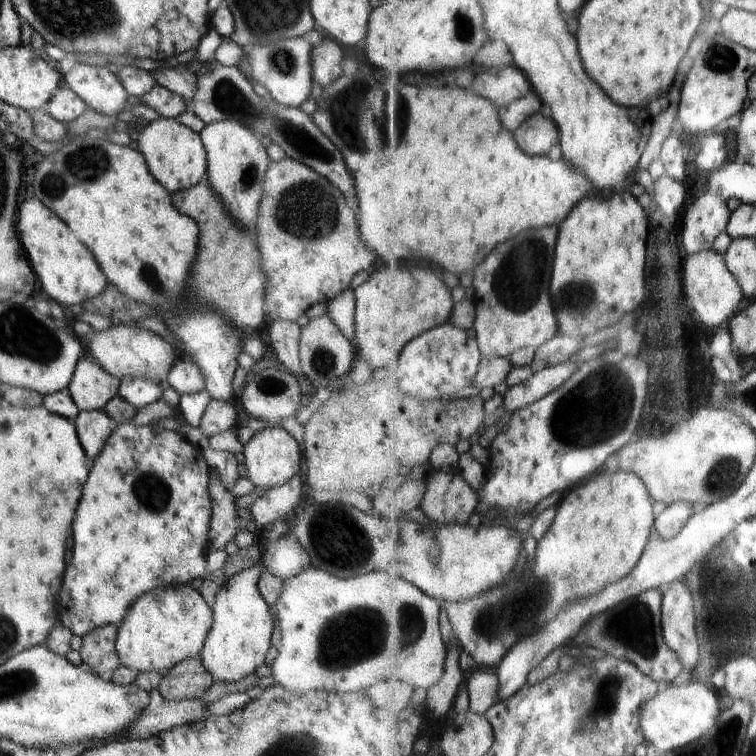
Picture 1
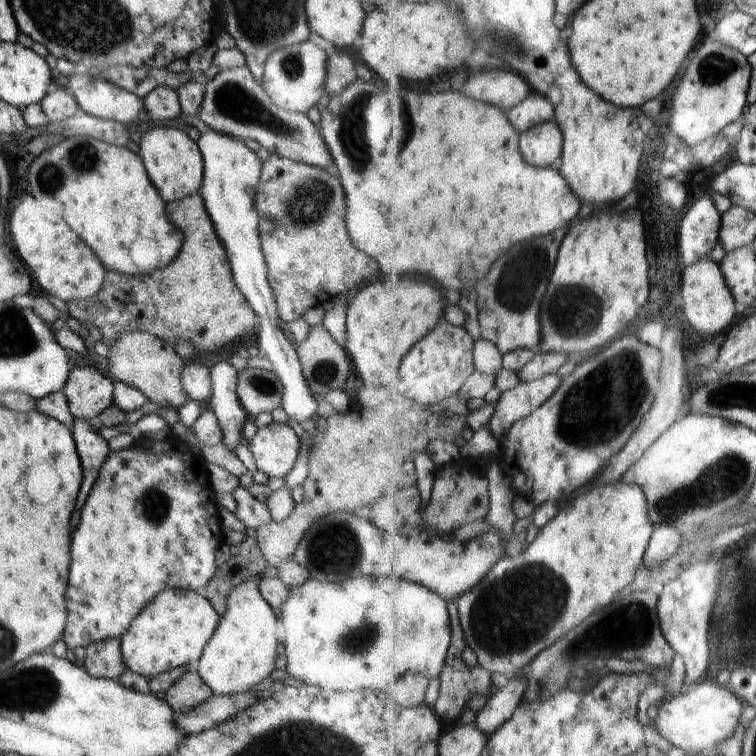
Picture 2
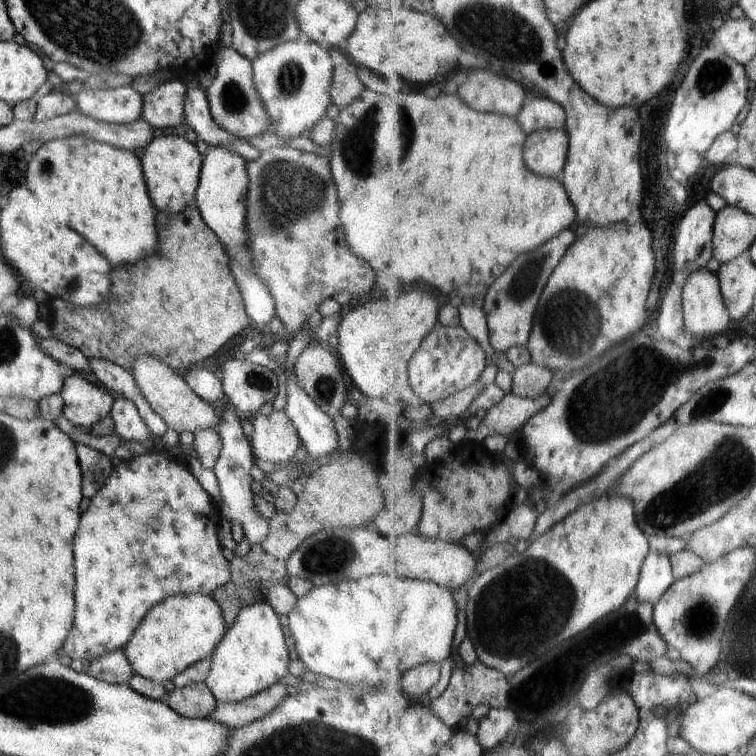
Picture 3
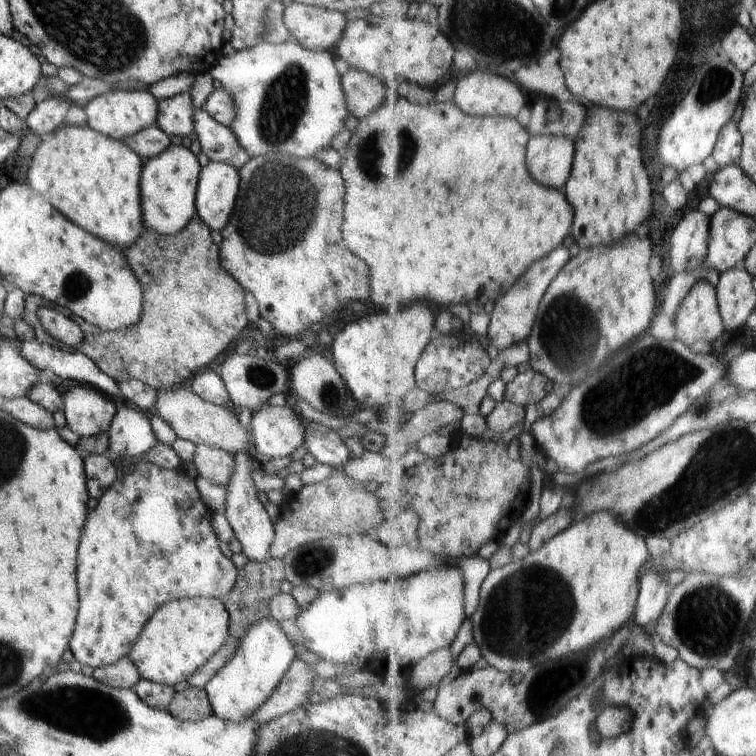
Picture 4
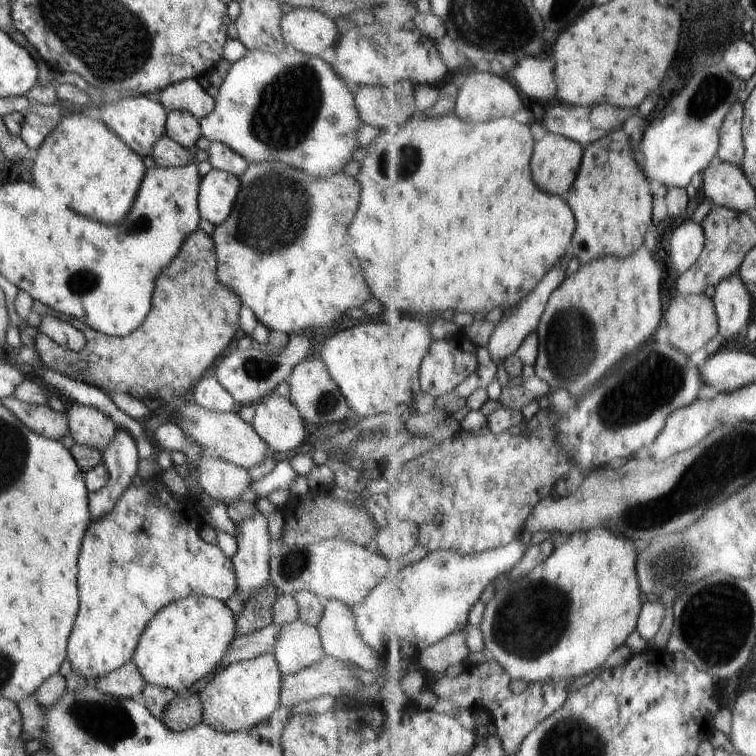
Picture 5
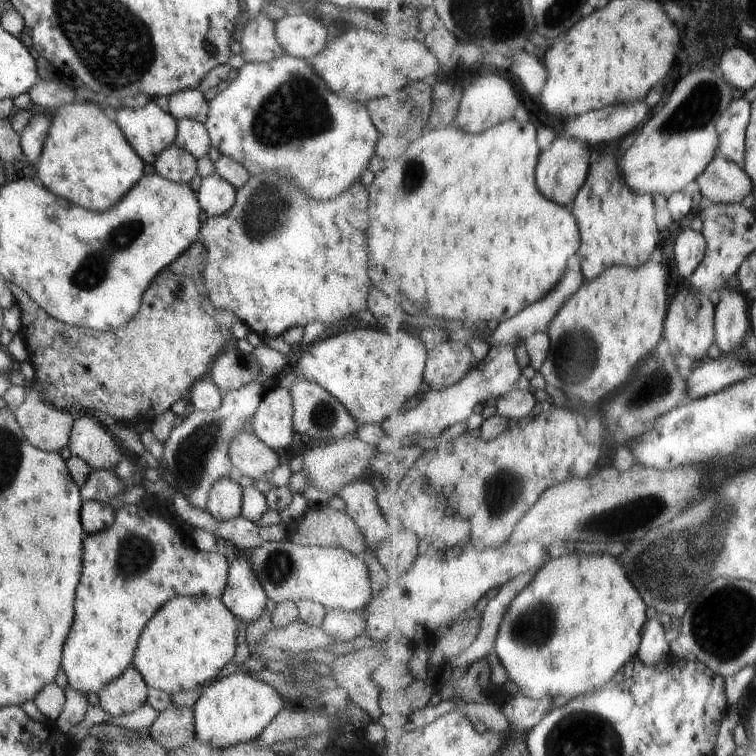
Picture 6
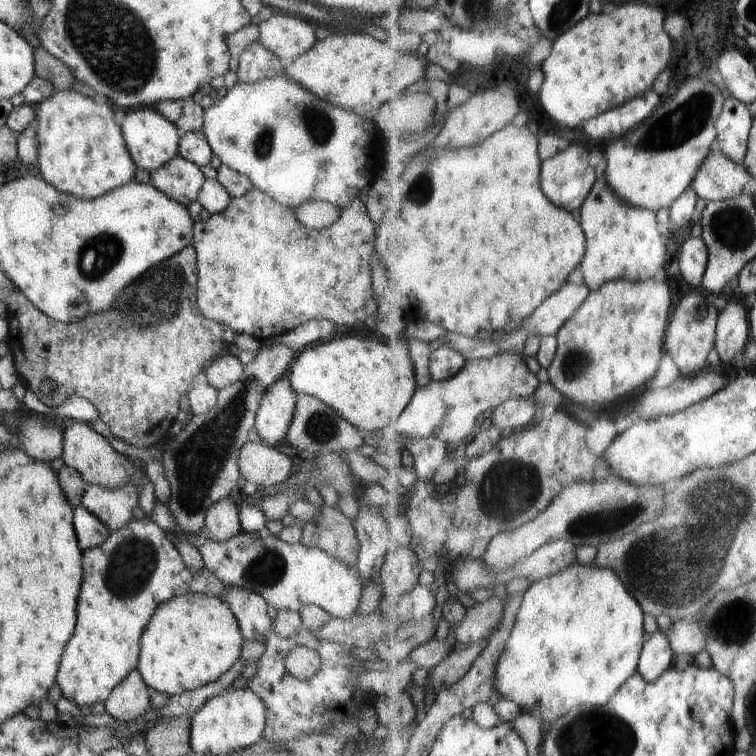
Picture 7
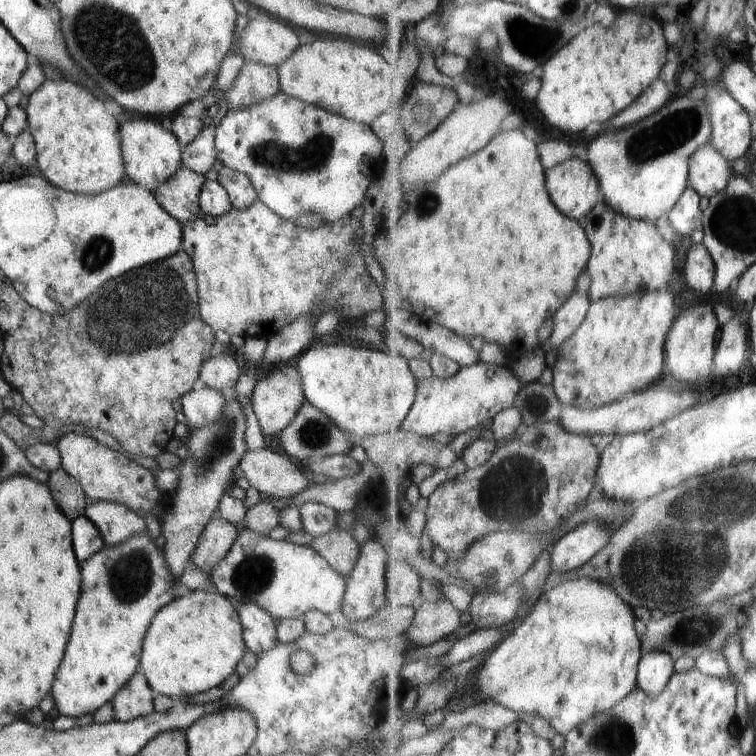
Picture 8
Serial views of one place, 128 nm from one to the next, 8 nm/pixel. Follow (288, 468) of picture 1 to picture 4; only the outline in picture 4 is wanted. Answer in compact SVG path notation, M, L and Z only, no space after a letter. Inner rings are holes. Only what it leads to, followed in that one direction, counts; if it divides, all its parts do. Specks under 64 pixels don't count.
M263 404L252 414L251 437L259 461L291 456L304 443L304 421L290 407Z

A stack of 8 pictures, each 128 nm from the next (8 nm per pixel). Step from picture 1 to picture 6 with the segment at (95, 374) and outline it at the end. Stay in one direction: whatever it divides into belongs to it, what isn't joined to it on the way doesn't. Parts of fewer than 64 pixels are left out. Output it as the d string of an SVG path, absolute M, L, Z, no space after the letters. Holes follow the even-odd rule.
M91 414L76 418L68 448L74 457L82 458L92 470L113 470L123 458L120 444Z

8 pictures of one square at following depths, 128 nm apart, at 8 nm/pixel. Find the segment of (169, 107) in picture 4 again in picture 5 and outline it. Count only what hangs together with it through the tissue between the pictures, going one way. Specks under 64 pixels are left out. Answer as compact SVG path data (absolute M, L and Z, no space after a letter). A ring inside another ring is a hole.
M186 110L168 111L167 114L166 135L186 149L197 149L196 144L202 137L199 120L192 116L190 112L186 112Z

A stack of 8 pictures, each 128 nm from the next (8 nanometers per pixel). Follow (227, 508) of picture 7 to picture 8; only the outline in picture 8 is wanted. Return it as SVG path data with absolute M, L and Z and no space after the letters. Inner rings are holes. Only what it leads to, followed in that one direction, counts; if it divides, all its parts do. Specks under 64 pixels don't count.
M215 513L204 527L189 562L210 576L214 566L220 566L222 559L226 558L238 533L236 525Z

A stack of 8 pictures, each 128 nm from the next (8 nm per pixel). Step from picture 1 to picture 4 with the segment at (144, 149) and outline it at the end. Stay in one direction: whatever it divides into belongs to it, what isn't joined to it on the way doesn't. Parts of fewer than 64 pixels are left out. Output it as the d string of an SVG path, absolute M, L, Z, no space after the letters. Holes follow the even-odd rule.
M170 145L162 154L149 158L143 166L140 176L140 202L142 207L142 224L144 224L144 233L146 230L158 234L158 236L174 236L180 230L184 230L190 220L197 216L196 210L196 191L201 166L197 157L186 146Z

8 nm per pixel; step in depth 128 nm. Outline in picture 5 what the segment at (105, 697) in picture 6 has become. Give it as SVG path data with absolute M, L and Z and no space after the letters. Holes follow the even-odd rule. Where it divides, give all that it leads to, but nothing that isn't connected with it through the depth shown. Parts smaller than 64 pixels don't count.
M127 662L114 672L96 679L96 687L102 694L112 698L133 698L140 696L146 682L133 662Z

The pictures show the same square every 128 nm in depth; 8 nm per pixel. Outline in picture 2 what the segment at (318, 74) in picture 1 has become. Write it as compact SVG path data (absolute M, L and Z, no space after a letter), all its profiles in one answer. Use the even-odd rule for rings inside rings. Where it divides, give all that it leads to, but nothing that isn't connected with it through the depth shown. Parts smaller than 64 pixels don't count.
M334 50L326 58L325 94L332 98L342 93L355 79L361 76L360 70L354 68L354 60L346 50Z

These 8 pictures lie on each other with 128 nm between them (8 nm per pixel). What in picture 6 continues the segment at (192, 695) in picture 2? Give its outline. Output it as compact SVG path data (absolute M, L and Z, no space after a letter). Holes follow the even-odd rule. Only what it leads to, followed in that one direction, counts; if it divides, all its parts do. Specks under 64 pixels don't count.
M172 706L158 713L148 729L155 742L166 749L178 749L195 737L195 715L193 708Z

